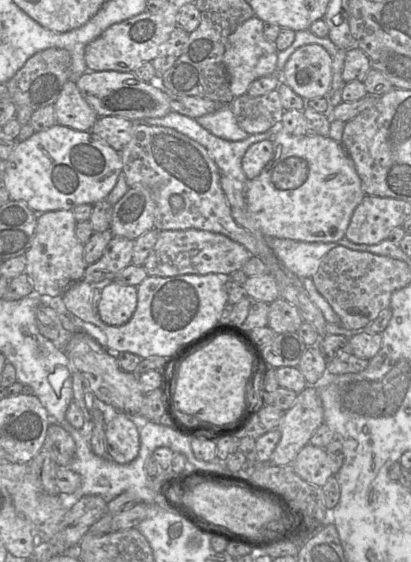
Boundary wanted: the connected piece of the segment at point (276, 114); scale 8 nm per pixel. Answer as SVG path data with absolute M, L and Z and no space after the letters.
M277 89L257 97L245 93L235 97L230 107L238 126L249 135L264 133L280 124L284 112Z

